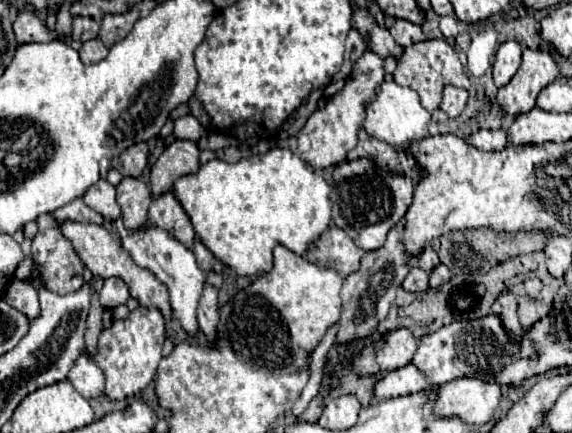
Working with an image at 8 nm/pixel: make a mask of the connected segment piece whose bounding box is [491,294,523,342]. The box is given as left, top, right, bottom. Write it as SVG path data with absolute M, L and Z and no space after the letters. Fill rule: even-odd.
M501 294L495 300L495 304L491 306L491 314L495 314L495 316L501 318L501 324L505 328L507 336L513 342L521 342L523 328L521 328L519 318L517 318L517 302L515 302L515 296L513 294Z

